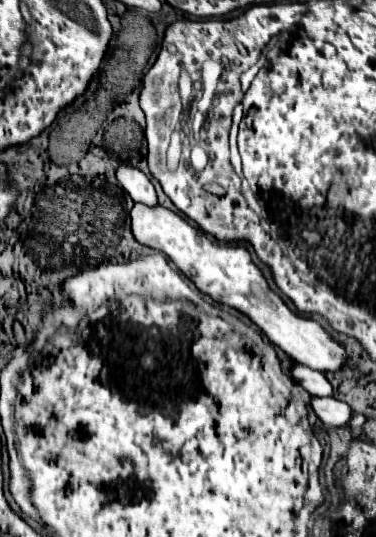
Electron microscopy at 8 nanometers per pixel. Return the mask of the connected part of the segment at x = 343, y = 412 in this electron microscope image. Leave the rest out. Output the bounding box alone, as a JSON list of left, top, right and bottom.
[311,396,351,426]

